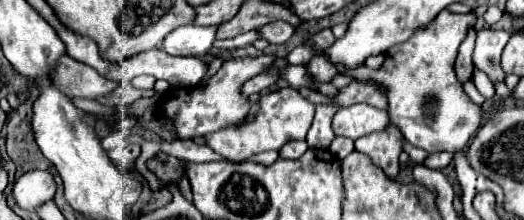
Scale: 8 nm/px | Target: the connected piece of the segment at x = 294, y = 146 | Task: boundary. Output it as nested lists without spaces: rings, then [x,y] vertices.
[[[288,141],[282,149],[280,149],[280,157],[284,159],[298,159],[304,155],[304,151],[308,149],[306,141]]]

